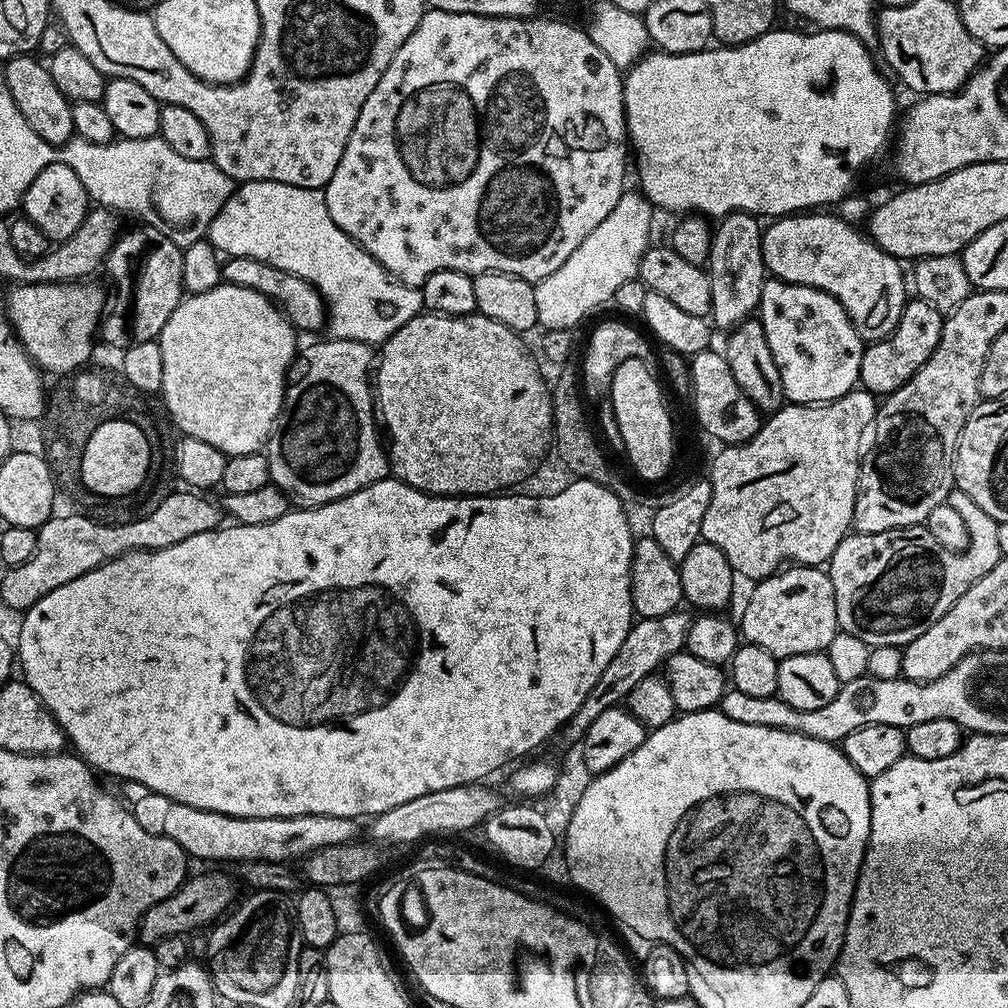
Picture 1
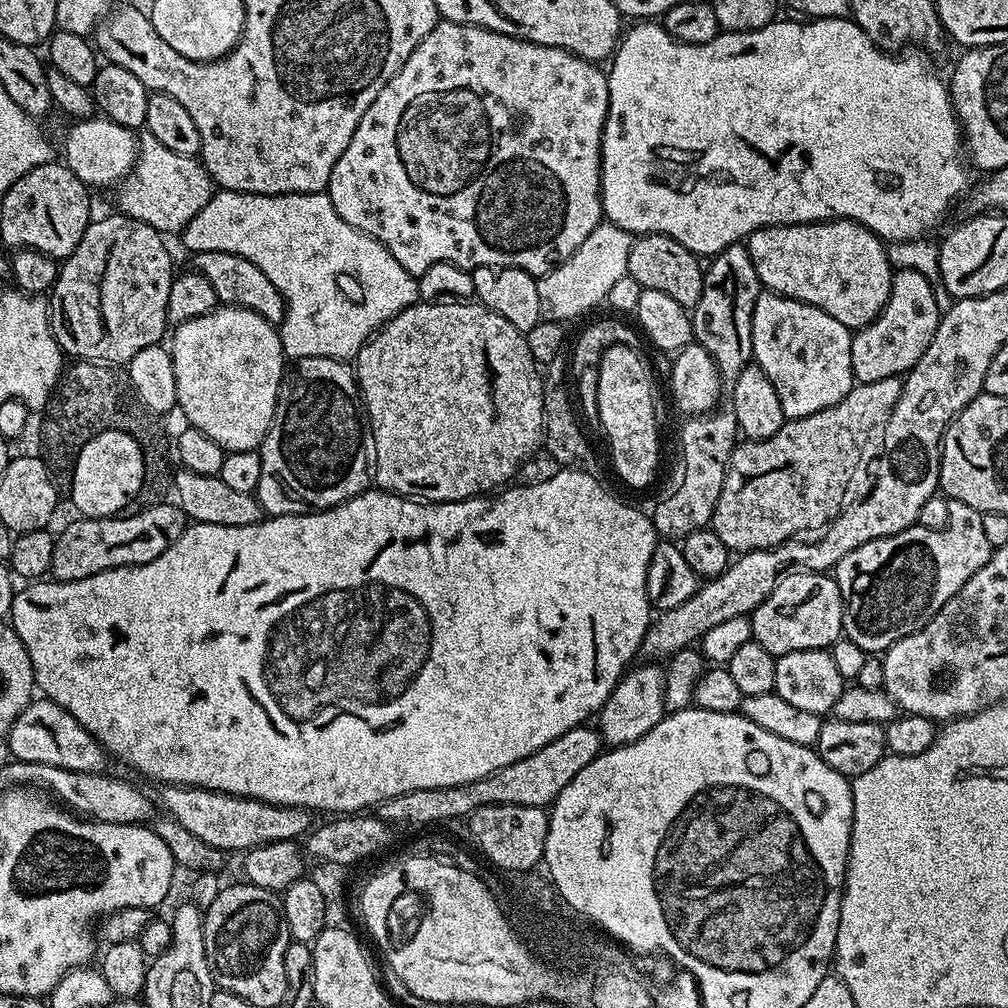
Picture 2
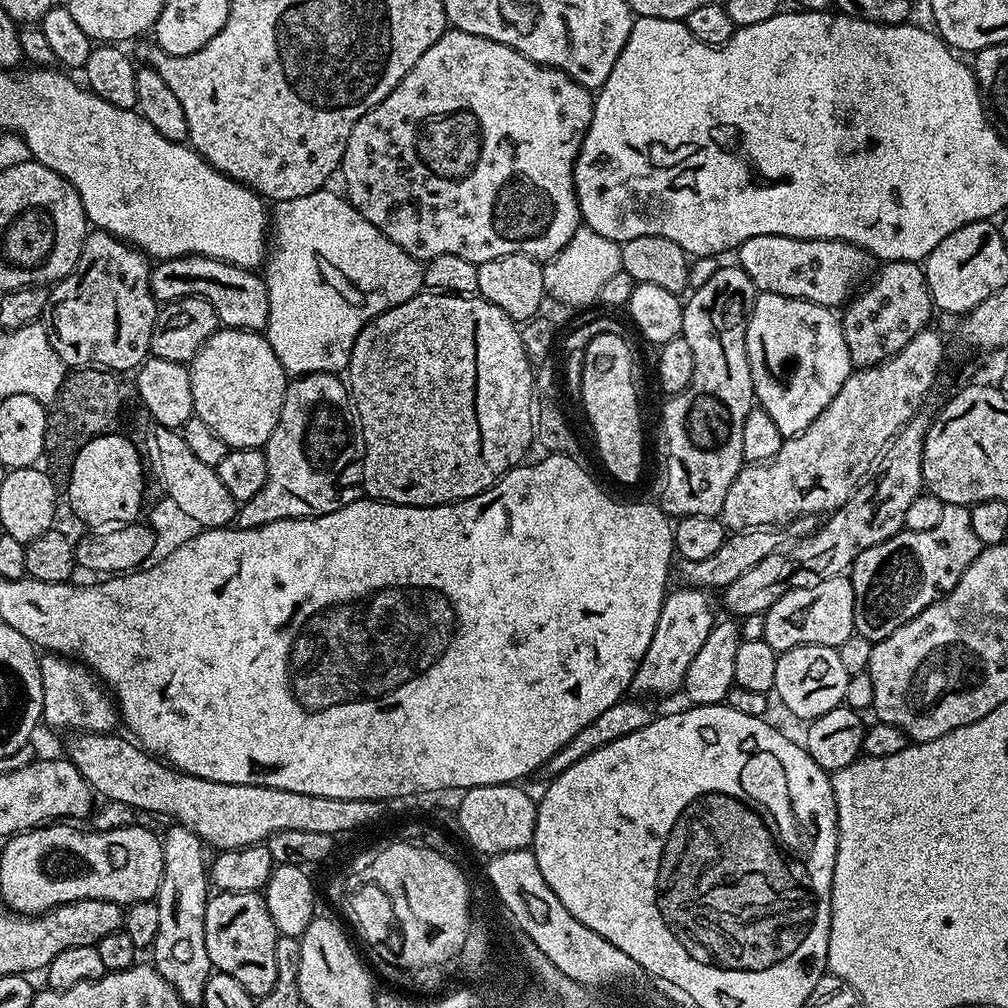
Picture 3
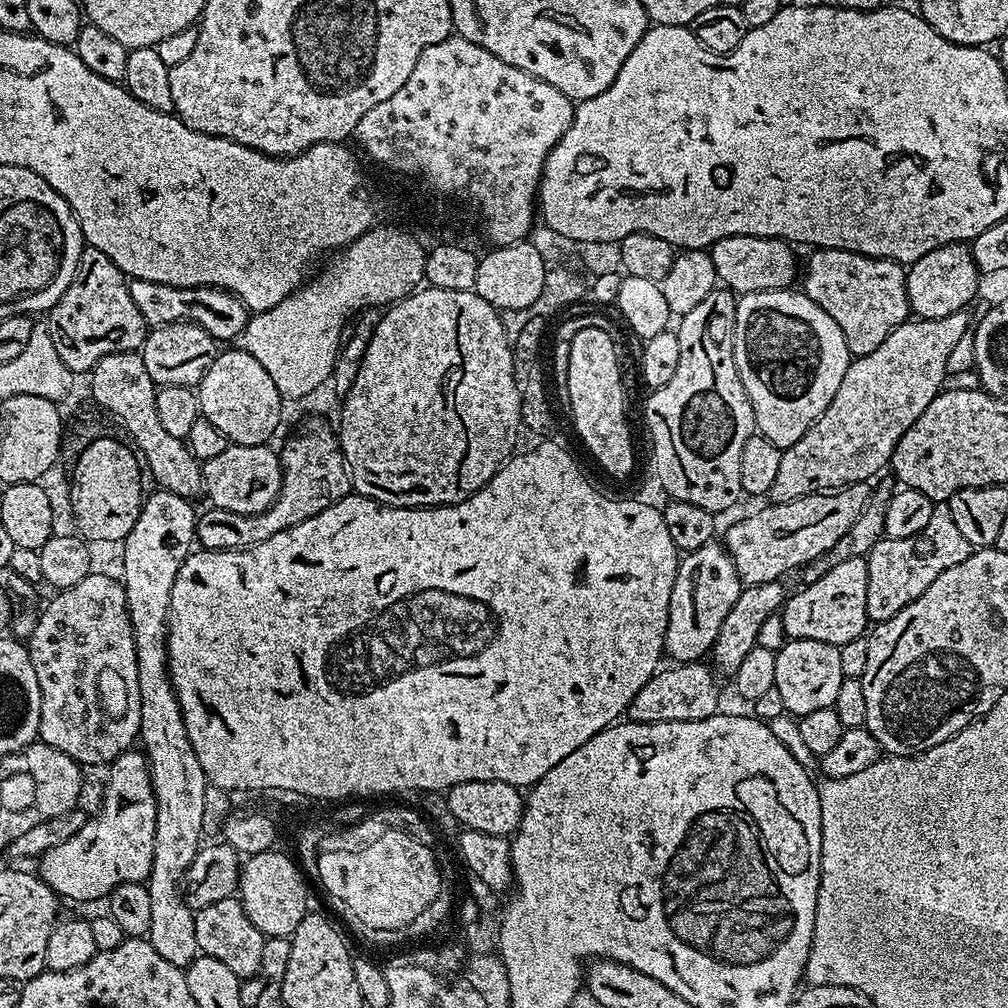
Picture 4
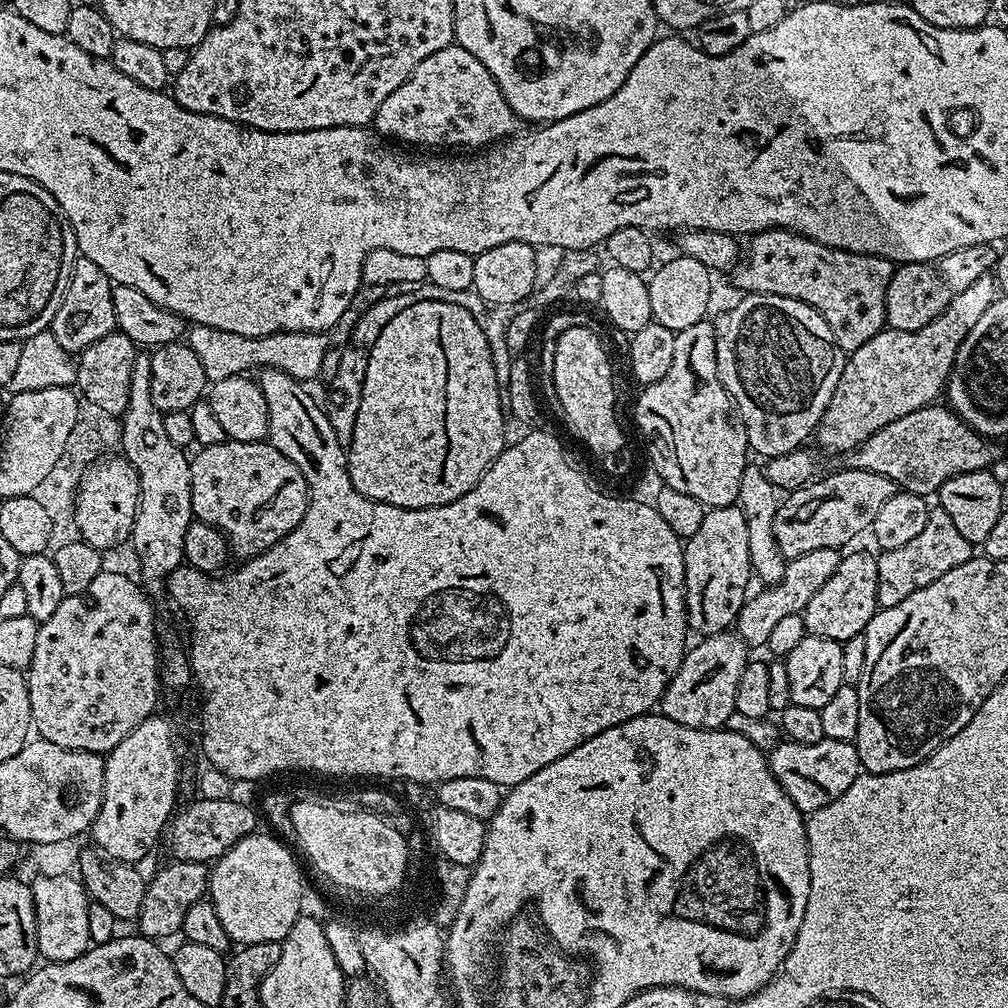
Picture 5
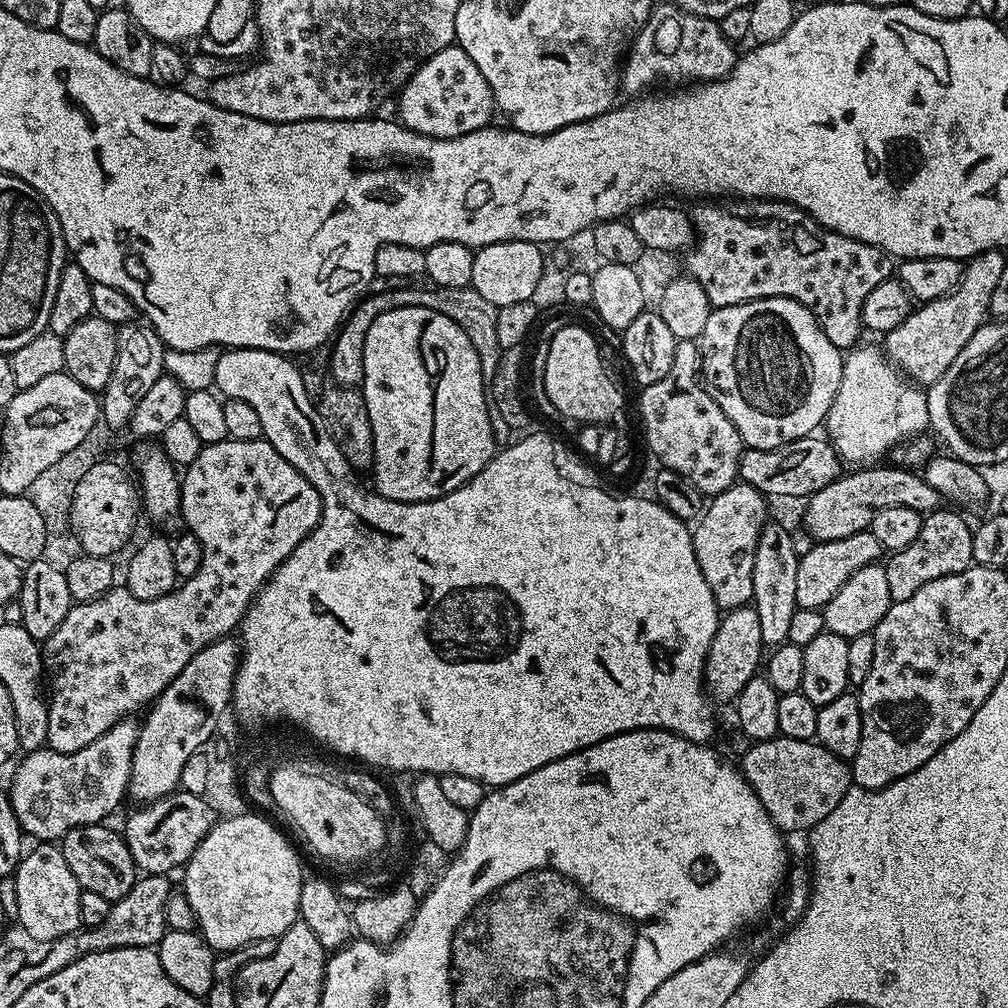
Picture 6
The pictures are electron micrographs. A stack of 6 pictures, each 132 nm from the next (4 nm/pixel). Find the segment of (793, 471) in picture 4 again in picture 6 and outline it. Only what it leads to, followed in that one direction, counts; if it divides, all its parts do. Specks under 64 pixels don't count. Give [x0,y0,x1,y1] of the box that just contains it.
[882,250,1006,386]

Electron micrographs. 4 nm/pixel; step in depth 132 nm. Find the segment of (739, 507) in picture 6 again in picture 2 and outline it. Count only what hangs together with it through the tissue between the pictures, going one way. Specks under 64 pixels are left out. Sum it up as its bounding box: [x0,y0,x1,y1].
[598,662,666,748]

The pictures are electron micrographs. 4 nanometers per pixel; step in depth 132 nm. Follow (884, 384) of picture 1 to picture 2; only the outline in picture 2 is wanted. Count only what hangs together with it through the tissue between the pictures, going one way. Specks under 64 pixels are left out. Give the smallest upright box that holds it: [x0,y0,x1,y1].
[852,268,942,384]

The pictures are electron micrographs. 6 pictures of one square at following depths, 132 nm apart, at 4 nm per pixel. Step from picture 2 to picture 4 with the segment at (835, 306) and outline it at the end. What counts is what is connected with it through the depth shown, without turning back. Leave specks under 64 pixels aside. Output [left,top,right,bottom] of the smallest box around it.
[710,236,797,292]

